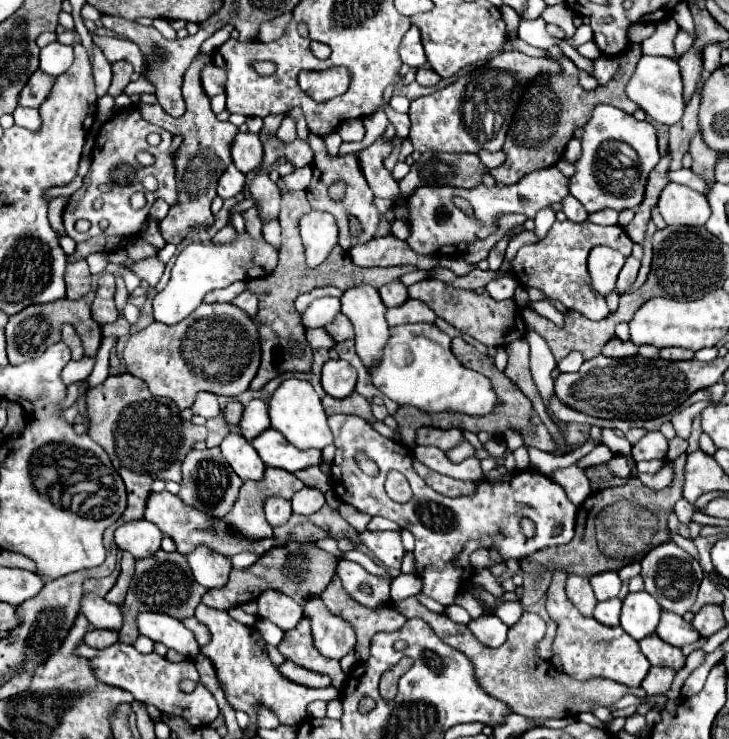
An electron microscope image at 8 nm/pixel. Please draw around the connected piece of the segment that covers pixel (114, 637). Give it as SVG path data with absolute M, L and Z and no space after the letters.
M93 629L85 635L85 645L95 647L95 649L103 649L109 647L118 641L118 631L109 631L103 629Z

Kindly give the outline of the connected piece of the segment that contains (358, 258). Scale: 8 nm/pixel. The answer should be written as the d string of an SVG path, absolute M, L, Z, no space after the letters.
M387 235L373 237L369 243L355 245L349 251L353 263L357 267L393 267L393 265L415 265L417 269L433 269L437 265L437 257L417 255L407 247L405 241Z

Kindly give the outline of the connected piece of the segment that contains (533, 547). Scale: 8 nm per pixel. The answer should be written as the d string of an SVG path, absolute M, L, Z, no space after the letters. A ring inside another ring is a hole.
M337 413L329 417L329 427L335 435L335 461L331 465L331 483L341 501L353 505L367 515L381 515L395 521L399 527L409 529L415 535L415 575L423 581L421 595L439 601L441 605L453 605L463 587L469 585L473 567L469 555L475 549L495 549L503 561L525 559L531 553L549 547L563 545L573 539L577 507L567 499L563 487L545 475L525 469L517 471L509 481L481 481L475 493L463 497L445 497L427 487L427 483L413 469L413 451L399 441L385 439L359 415ZM357 453L365 453L379 467L377 477L369 477L355 461ZM389 469L397 469L407 475L413 489L409 503L397 503L389 499L383 489ZM517 503L525 503L525 509L517 509ZM527 517L535 523L535 535L527 537L521 529L521 519ZM555 529L561 529L555 535Z

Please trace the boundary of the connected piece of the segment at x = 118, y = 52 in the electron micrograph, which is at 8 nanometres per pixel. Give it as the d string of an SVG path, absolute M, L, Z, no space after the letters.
M95 35L93 37L95 45L99 45L99 49L103 51L103 55L107 57L109 63L115 63L115 61L131 61L135 65L135 71L137 73L143 73L143 55L139 51L139 47L127 39L119 39L119 37L107 37L107 35Z

